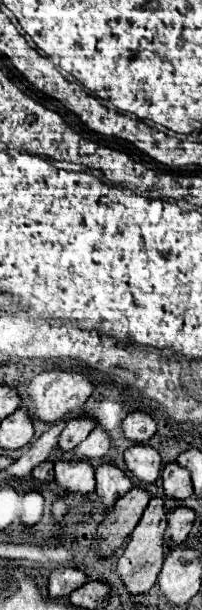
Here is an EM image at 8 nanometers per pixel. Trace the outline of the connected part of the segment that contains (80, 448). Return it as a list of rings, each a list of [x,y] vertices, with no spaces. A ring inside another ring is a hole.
[[[96,427],[96,429],[92,429],[92,433],[80,445],[76,445],[74,453],[76,453],[76,459],[92,461],[92,459],[104,457],[108,453],[108,447],[110,447],[108,433],[102,431],[100,427]]]

